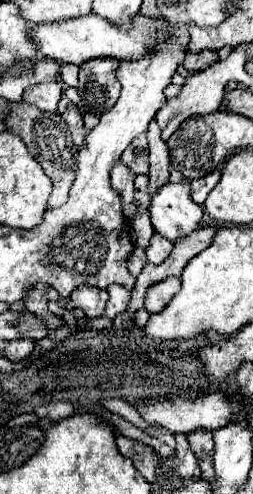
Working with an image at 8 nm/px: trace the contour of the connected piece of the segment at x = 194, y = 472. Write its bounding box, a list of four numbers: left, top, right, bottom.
[163,434,201,478]

